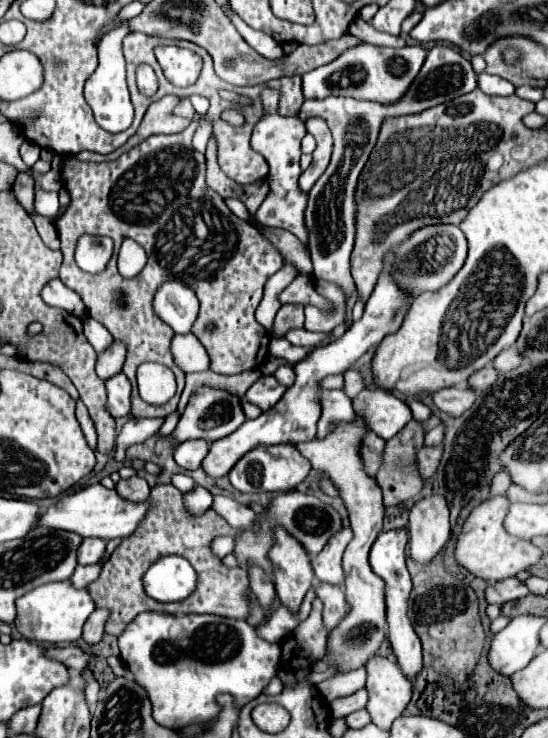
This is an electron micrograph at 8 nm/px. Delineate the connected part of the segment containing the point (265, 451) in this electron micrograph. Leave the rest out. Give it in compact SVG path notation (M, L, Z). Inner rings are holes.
M279 443L279 445L257 445L251 449L229 473L229 481L235 489L243 493L261 493L261 491L287 491L297 487L307 473L311 471L311 463L299 453L295 443Z

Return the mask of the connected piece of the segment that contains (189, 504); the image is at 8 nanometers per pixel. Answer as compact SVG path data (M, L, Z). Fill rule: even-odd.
M195 487L191 489L189 493L183 493L183 503L185 503L185 509L189 515L203 515L209 507L211 507L211 501L213 501L213 495L205 489L205 487Z

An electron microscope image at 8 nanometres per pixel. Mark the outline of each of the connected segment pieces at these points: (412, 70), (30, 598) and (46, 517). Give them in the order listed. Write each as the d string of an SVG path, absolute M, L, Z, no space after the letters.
M361 43L345 49L335 61L313 69L303 75L303 95L305 99L325 99L327 95L347 95L355 99L371 99L379 103L397 101L407 85L419 73L427 51L419 45L407 45L403 49L393 47L377 47L369 43Z
M69 581L47 583L17 599L15 627L25 639L31 639L31 641L53 643L53 645L55 643L73 643L81 637L83 625L85 625L87 617L93 613L93 609L95 609L95 605L91 603L87 589L75 589Z
M91 485L91 487L85 487L77 493L63 495L57 505L51 505L45 513L39 515L37 525L49 527L49 529L71 531L71 533L77 533L83 539L87 539L87 537L99 537L99 539L105 539L105 541L117 539L117 537L123 539L123 537L129 537L135 531L139 521L145 517L147 507L149 507L149 501L129 503L129 501L123 501L117 495L117 491L109 491L105 487Z

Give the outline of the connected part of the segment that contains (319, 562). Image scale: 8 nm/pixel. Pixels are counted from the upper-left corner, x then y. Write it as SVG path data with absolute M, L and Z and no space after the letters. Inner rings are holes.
M341 527L341 531L337 531L331 537L331 541L327 541L327 545L321 549L321 553L311 557L311 565L313 565L313 571L319 581L331 583L331 585L343 585L341 557L343 557L347 543L351 541L351 537L353 537L351 527Z

